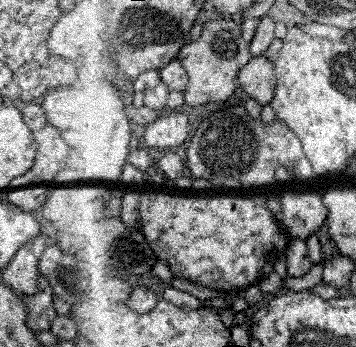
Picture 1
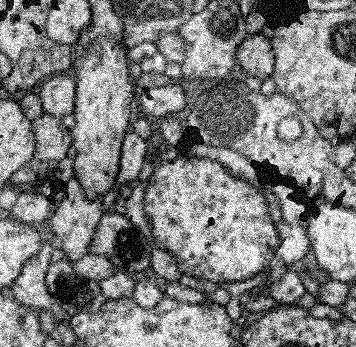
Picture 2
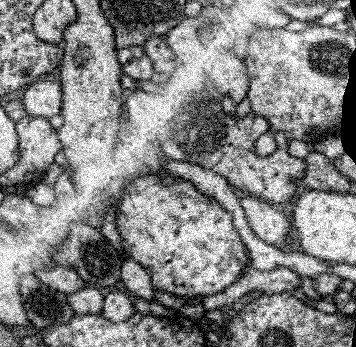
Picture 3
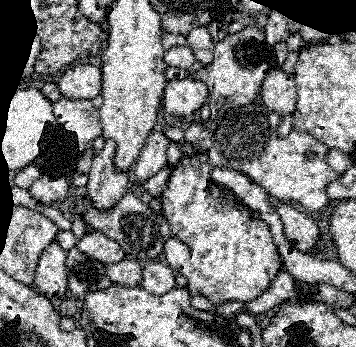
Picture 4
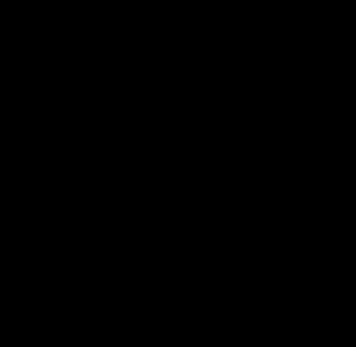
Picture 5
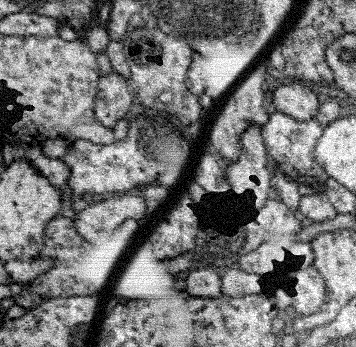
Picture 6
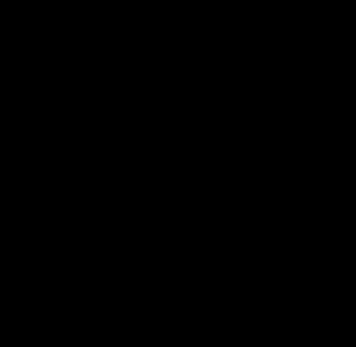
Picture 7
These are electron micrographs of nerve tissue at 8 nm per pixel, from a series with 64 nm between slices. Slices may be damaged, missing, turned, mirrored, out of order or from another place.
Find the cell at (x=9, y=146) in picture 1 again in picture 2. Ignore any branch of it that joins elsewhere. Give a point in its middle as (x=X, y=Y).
(x=2, y=144)

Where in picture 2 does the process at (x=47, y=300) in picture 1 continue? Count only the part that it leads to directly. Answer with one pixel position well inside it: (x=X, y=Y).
(x=47, y=322)

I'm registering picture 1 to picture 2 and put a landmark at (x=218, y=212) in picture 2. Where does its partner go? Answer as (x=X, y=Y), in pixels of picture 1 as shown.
(x=214, y=214)

